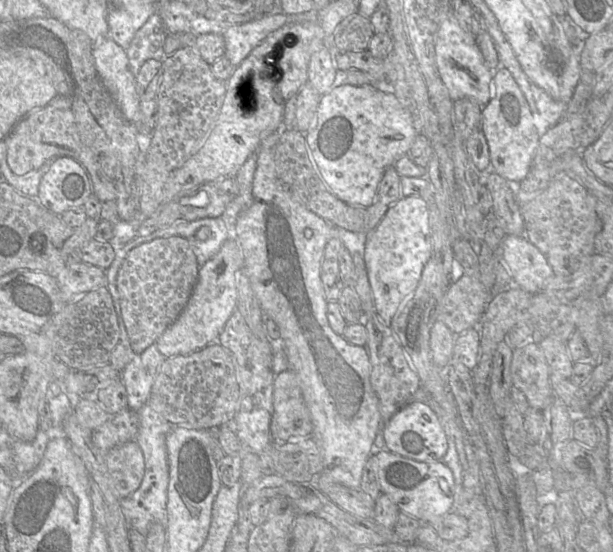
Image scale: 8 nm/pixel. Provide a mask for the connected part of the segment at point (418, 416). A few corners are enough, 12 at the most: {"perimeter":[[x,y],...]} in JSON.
{"perimeter":[[425,402],[383,424],[385,451],[443,463],[448,439]]}

